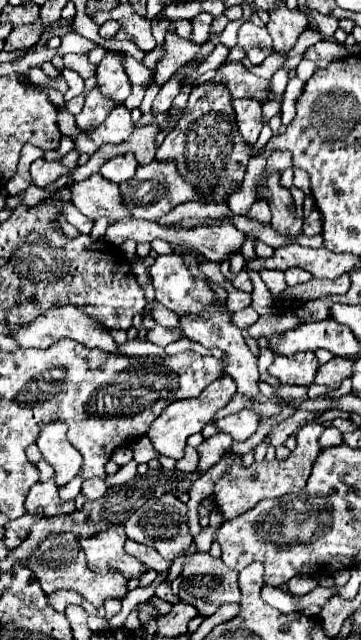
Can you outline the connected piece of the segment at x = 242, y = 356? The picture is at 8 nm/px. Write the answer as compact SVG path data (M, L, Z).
M211 283L213 291L217 293L217 301L221 301L221 313L217 311L209 311L209 313L201 313L201 317L181 317L181 327L185 331L185 335L191 339L191 341L197 341L201 343L203 347L207 349L221 349L225 355L227 355L227 375L233 377L233 381L237 383L237 391L243 393L243 395L257 395L259 389L257 389L257 379L259 379L259 371L257 371L257 357L251 353L251 349L247 347L243 335L241 335L241 329L237 329L229 319L231 319L231 313L227 311L225 307L225 291L221 287L215 287Z

